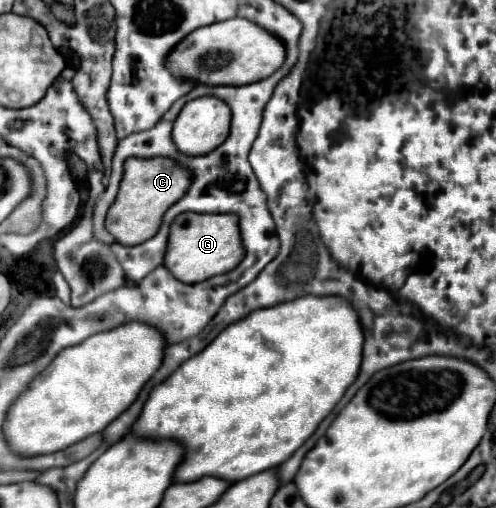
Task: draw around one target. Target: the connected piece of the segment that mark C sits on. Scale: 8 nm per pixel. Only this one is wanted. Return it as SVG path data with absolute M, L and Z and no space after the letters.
M153 157L153 159L127 159L123 169L123 179L117 191L115 201L111 203L105 219L105 229L121 245L139 245L151 239L161 223L163 213L181 199L191 183L191 173L171 159Z

